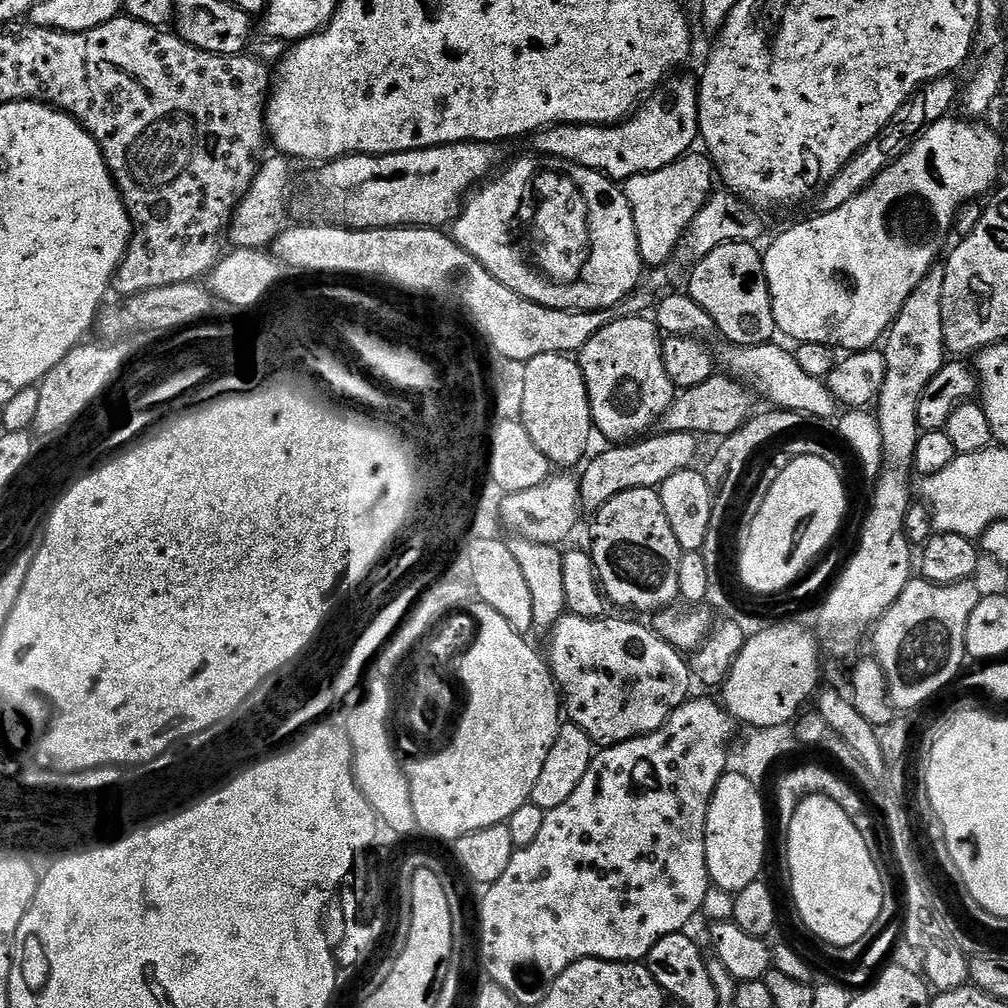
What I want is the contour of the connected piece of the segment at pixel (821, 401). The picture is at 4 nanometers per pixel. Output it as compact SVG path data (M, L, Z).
M773 342L762 346L724 346L720 356L718 352L719 367L733 380L747 384L753 393L761 392L772 403L769 405L773 409L803 412L805 417L817 416L820 420L828 420L832 415L835 417L838 405L827 383L818 378L810 378L810 374L805 374L802 366L798 366L795 355L779 348L778 344Z

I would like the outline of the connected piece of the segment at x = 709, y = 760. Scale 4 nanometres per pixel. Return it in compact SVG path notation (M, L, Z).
M689 698L684 701L682 706L678 706L673 710L668 721L658 730L654 730L650 734L639 736L633 740L627 740L621 744L615 744L613 748L600 748L599 751L593 755L590 766L586 770L586 775L583 776L582 782L578 782L574 794L570 794L570 798L566 798L566 802L562 802L562 806L554 806L553 808L547 809L546 822L542 822L542 830L538 834L538 839L534 842L530 842L530 846L516 849L516 853L510 858L510 866L506 866L506 871L502 873L502 878L498 878L498 882L487 885L487 887L483 889L484 901L480 904L480 960L484 963L485 977L487 977L489 981L502 987L504 991L508 991L516 1000L517 1005L524 1006L524 1004L528 1004L528 1006L534 1006L544 996L545 989L551 985L552 981L561 976L574 962L578 962L579 960L640 962L647 958L650 954L650 950L659 940L667 936L673 936L675 932L684 932L685 929L687 929L687 924L695 918L696 912L698 916L698 913L703 909L704 899L710 887L708 867L706 866L706 814L708 813L708 807L710 806L712 795L718 786L718 782L730 768L730 752L728 756L727 744L732 740L732 728L734 729L734 721L732 717L728 715L727 710L724 709L723 703L716 701L715 704L712 700L695 700L695 698Z

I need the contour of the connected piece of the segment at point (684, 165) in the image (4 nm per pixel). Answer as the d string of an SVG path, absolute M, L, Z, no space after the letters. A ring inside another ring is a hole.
M689 154L662 170L631 176L623 181L624 196L634 214L640 259L648 266L664 266L675 257L676 247L690 222L714 191L714 165L707 155Z

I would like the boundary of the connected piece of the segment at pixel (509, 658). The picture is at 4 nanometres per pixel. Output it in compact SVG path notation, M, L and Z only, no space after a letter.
M489 608L478 614L480 640L472 648L472 668L464 668L464 680L468 680L468 692L472 692L472 704L468 704L468 716L464 724L457 724L460 736L452 744L452 752L428 760L428 764L415 764L413 769L413 799L416 800L417 829L436 840L454 842L471 832L489 828L508 821L518 806L532 799L534 782L546 764L546 754L554 746L562 723L562 697L556 680L548 668L547 659L527 644L525 637Z

